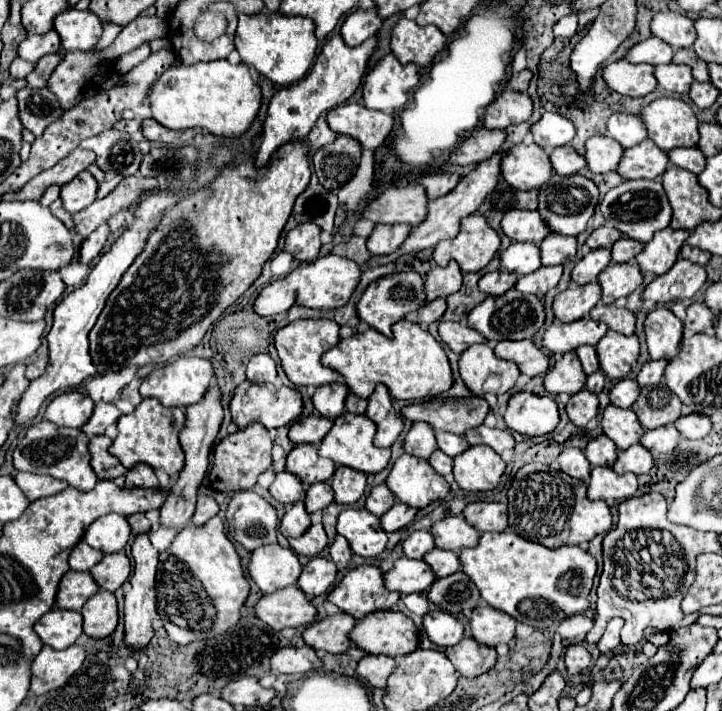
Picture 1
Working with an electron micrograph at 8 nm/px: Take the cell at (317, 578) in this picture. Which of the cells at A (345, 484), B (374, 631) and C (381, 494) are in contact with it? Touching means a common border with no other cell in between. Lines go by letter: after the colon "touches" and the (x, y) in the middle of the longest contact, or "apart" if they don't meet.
A: apart
B: apart
C: apart

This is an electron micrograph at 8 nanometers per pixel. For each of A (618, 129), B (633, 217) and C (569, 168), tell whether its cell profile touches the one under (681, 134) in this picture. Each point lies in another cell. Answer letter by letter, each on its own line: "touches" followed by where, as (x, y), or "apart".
A: touches (644, 125)
B: apart
C: apart

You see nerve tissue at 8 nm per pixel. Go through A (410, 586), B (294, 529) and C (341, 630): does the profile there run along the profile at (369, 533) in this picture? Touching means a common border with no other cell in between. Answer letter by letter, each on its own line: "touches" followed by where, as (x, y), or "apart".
A: apart
B: apart
C: apart

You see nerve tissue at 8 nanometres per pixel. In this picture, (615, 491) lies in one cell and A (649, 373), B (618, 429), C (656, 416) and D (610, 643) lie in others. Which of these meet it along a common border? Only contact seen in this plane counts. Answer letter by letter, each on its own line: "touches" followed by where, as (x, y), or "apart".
A: apart
B: apart
C: apart
D: apart

